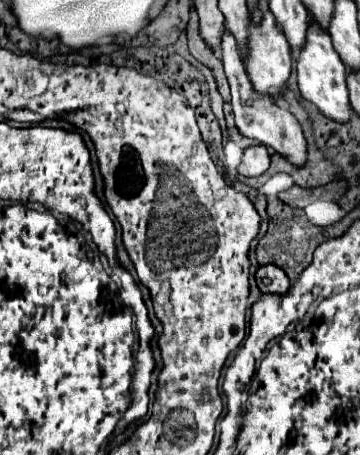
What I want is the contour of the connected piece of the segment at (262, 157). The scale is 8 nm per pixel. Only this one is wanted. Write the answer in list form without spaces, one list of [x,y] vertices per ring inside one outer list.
[[[257,144],[257,146],[249,146],[243,152],[241,164],[239,164],[239,174],[241,176],[261,176],[271,164],[269,152],[265,146]]]

